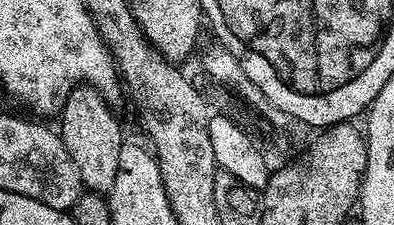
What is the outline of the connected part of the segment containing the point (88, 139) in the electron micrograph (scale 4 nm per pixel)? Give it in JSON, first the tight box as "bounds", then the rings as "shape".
{"bounds":[57,85,125,193],"shape":[[[80,85],[72,89],[62,111],[57,116],[57,130],[63,138],[77,173],[81,173],[84,188],[89,191],[110,193],[113,181],[117,177],[117,157],[125,142],[123,131],[119,128],[119,119],[114,115],[112,104],[103,94],[90,85]]]}

